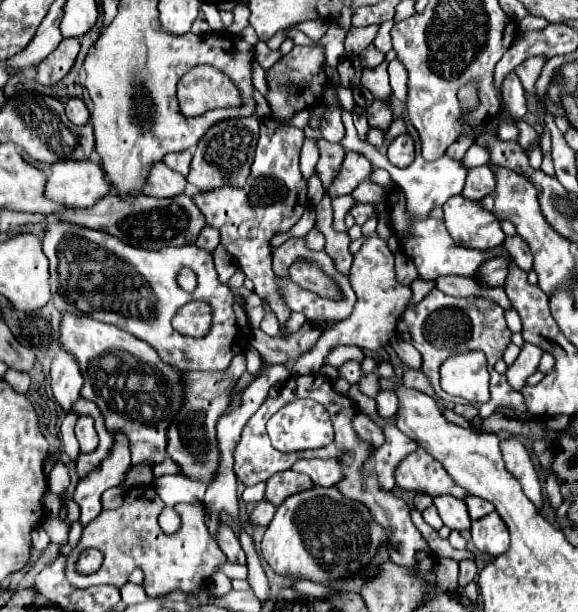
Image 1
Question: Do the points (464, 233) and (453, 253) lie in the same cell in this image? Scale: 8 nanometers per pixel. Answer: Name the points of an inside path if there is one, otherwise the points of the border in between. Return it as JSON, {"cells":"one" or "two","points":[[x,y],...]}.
{"cells":"two","points":[[444,219],[445,227],[456,244],[480,250],[492,249],[493,247],[503,245]]}

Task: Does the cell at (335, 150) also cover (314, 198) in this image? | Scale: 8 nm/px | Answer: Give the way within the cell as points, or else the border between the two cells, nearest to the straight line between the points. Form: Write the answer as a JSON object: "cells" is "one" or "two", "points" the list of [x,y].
{"cells":"two","points":[[315,171],[318,171],[318,175],[325,189]]}

